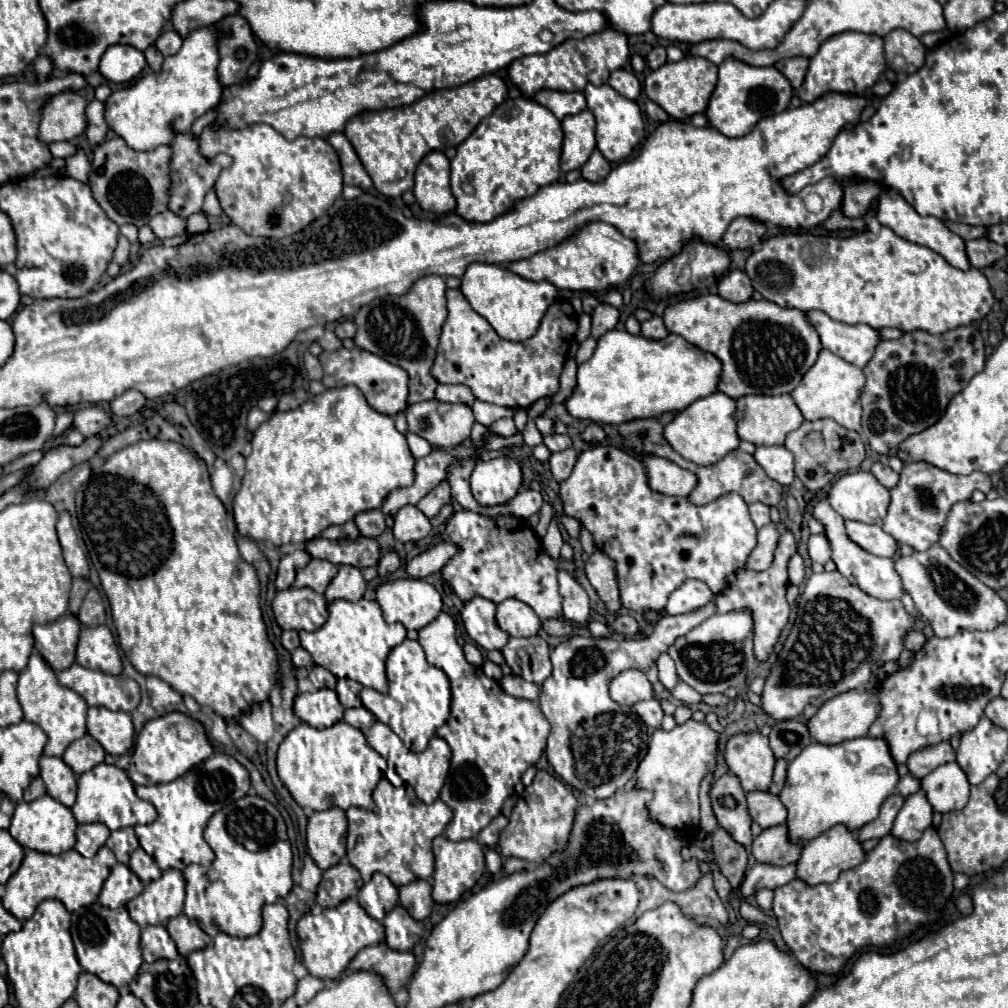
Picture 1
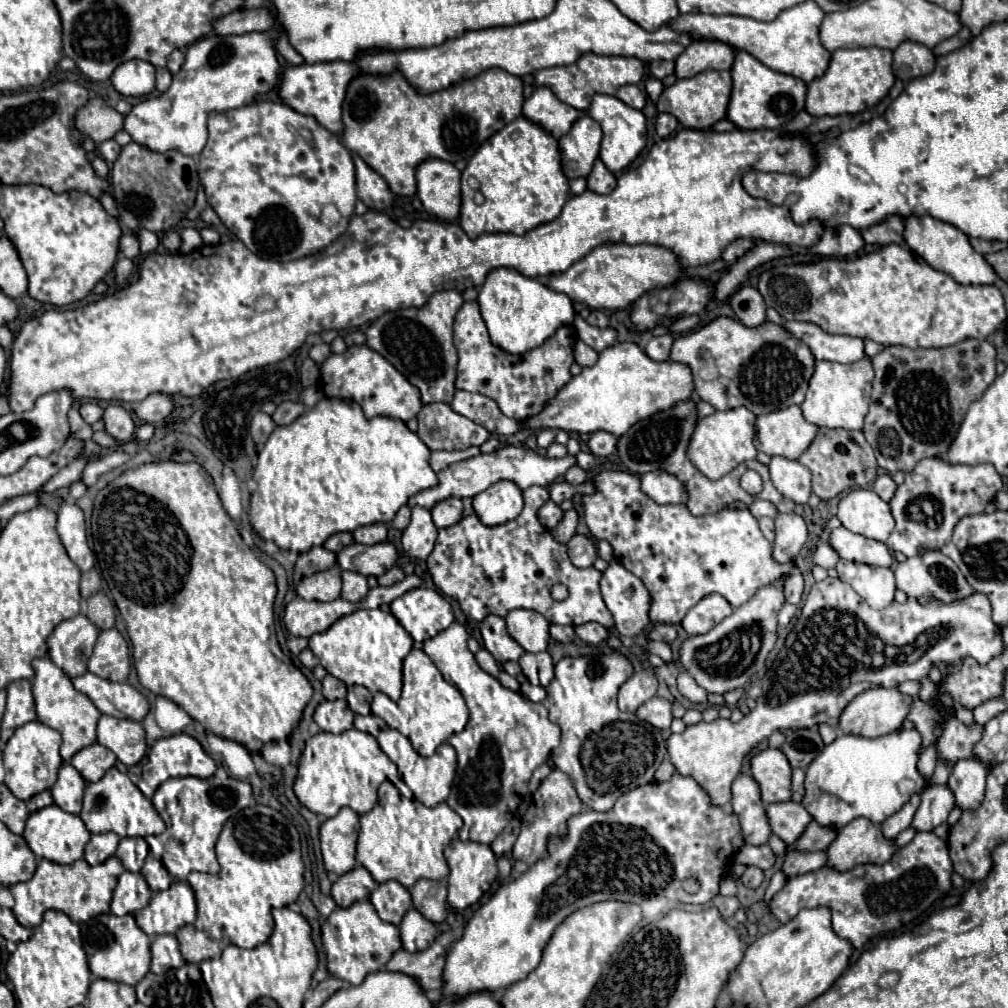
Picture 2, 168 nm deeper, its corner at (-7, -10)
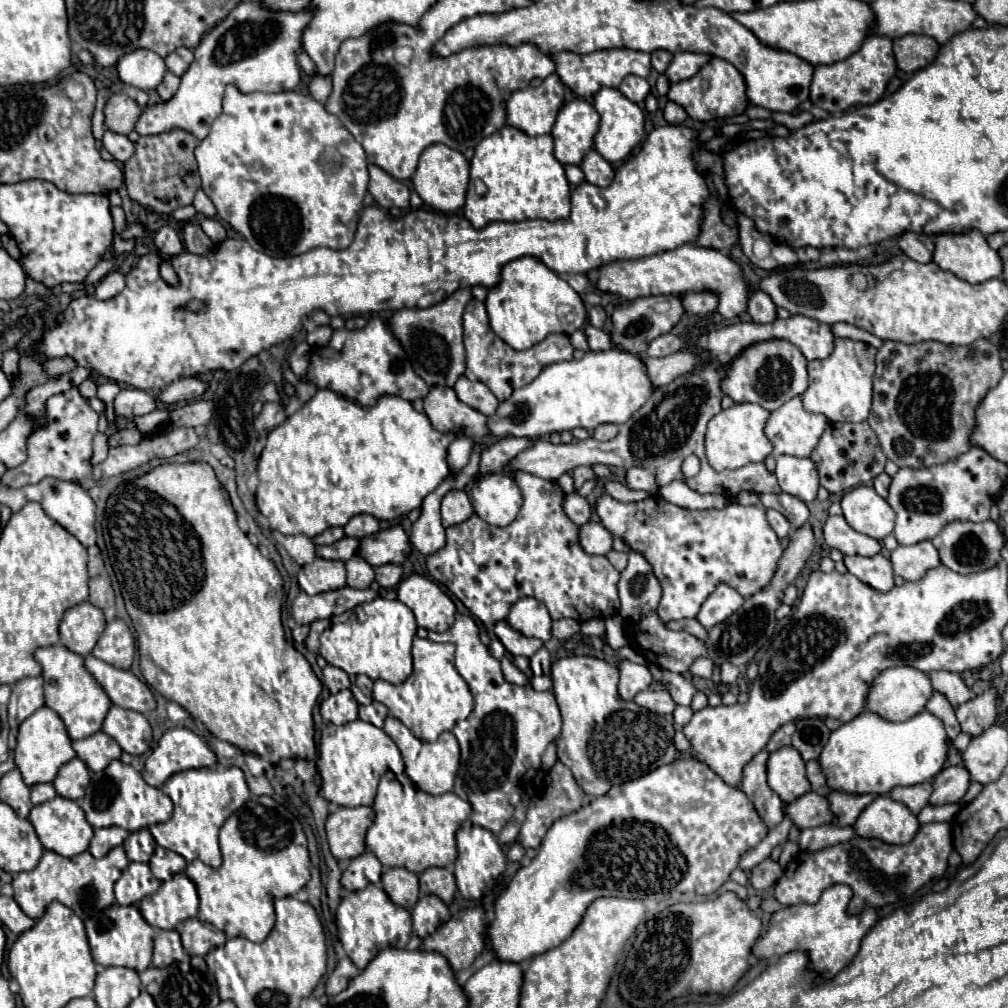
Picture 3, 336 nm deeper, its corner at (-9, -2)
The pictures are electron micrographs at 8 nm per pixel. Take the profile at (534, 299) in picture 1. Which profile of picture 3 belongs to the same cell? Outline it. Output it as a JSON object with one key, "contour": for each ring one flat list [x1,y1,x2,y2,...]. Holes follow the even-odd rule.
{"contour":[[521,257,507,263,501,271,501,281,489,289,485,305,495,335,517,351,533,347,549,333,571,335,573,331,581,329,587,319,581,297,561,277,557,277,555,271,535,257],[561,307,569,307,571,315,561,317]]}

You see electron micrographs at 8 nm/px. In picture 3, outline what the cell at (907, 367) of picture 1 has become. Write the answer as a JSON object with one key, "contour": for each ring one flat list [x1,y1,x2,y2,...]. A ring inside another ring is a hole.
{"contour":[[977,339,965,347,949,347,937,341,921,343,895,343,885,341,877,351,877,369,873,377,873,407,869,413,869,425,877,433,881,451,887,459,899,467,931,467,945,463,965,453,971,443,969,435,975,425,975,407,985,397,985,391,995,387,1003,375,999,349,989,339]]}

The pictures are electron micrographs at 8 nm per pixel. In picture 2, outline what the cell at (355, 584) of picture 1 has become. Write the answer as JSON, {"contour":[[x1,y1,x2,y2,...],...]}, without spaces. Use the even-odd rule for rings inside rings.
{"contour":[[343,571,343,591,341,597,347,601,361,601,367,595,367,577,355,571]]}

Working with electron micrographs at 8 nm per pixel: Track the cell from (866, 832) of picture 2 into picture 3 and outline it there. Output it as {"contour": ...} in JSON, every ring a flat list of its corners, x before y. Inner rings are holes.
{"contour":[[875,797,869,807,857,817,853,829,857,837,879,839,889,845,905,845,917,833,919,821,909,815,901,803,893,803,889,797]]}

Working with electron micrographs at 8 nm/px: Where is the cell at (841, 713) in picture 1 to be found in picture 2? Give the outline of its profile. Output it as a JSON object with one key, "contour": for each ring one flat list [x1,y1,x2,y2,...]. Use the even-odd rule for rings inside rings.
{"contour":[[871,687,867,691,863,691,861,695,857,695,843,711,841,719,839,719,839,729,843,733,855,733,861,737,881,737,887,735,891,731,897,731,903,727,903,721,909,715,913,697,901,693,897,687,885,689,885,687]]}

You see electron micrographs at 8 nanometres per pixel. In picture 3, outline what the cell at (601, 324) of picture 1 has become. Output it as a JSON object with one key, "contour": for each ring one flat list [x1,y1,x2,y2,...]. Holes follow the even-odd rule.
{"contour":[[585,325,585,335,587,335,587,341,589,341,589,347,591,351,607,351,613,347,613,339,607,331,603,329,597,329,593,325]]}

